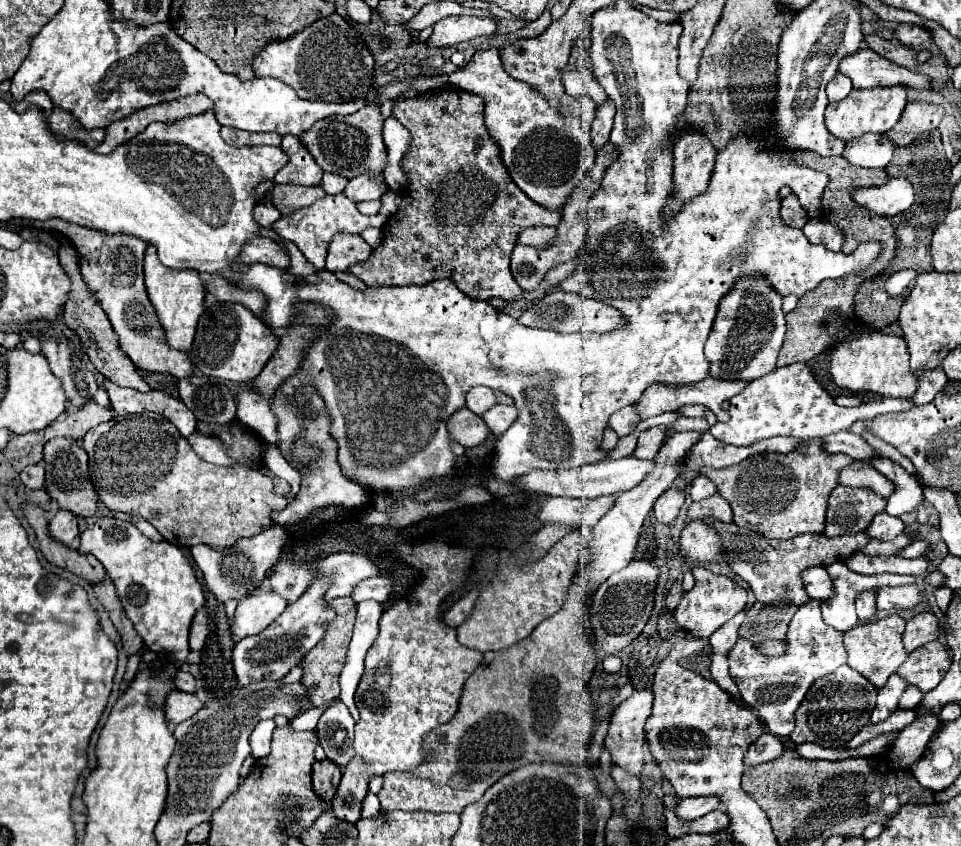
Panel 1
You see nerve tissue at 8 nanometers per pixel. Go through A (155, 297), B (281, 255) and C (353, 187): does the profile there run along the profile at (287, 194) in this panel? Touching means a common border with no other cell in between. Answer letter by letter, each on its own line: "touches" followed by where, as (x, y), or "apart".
A: apart
B: apart
C: apart

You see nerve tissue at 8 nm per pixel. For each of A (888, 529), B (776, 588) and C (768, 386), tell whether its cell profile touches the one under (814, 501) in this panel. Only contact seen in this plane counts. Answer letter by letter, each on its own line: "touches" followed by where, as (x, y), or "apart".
A: apart
B: touches (772, 537)
C: touches (813, 438)

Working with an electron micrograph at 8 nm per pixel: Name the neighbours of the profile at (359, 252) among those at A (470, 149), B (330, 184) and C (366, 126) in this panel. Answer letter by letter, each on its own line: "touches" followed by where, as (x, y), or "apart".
A: touches (361, 262)
B: apart
C: apart

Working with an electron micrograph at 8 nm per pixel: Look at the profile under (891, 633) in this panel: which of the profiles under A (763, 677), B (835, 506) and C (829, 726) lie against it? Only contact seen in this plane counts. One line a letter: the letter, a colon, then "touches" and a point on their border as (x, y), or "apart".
A: touches (844, 648)
B: apart
C: touches (862, 676)

